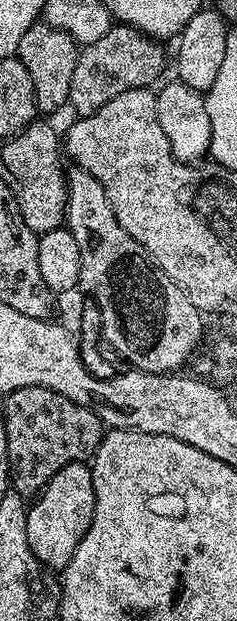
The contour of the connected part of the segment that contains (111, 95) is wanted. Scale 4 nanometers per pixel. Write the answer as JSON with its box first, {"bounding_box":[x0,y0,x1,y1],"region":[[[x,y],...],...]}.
{"bounding_box":[67,26,169,117],"region":[[[112,26],[111,31],[105,33],[105,37],[86,44],[80,50],[77,65],[73,69],[73,81],[69,84],[67,102],[70,110],[75,110],[74,114],[79,117],[92,115],[129,89],[150,88],[158,84],[163,66],[166,63],[168,66],[169,63],[169,55],[163,52],[163,47],[162,42],[152,39],[136,27]]]}

